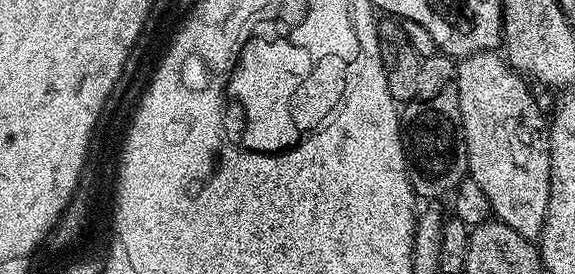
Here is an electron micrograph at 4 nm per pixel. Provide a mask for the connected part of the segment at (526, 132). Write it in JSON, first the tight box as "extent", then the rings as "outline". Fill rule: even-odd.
{"extent":[456,50,550,240],"outline":[[[495,50],[479,51],[463,56],[456,64],[458,105],[462,113],[462,129],[468,154],[468,175],[490,197],[492,214],[524,239],[539,240],[550,205],[550,149],[546,131],[546,115],[540,112],[532,96],[529,80],[508,64]]]}

